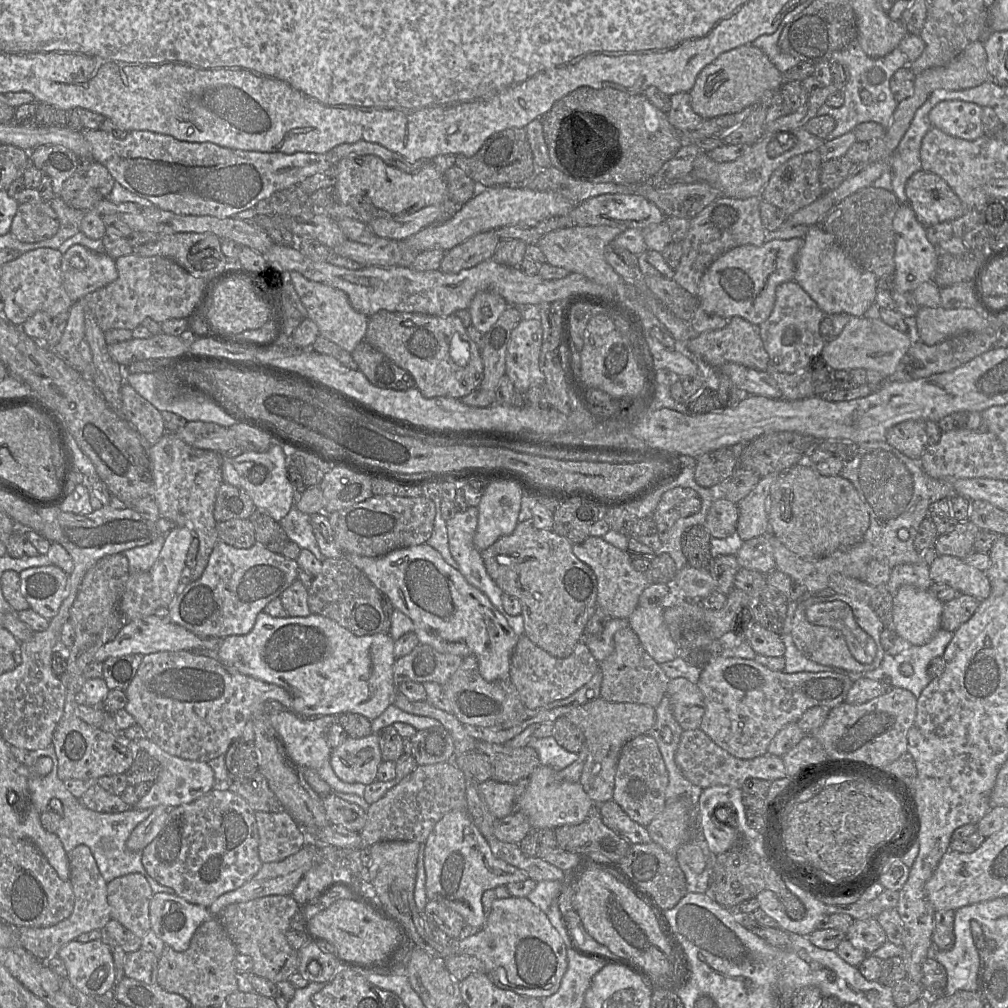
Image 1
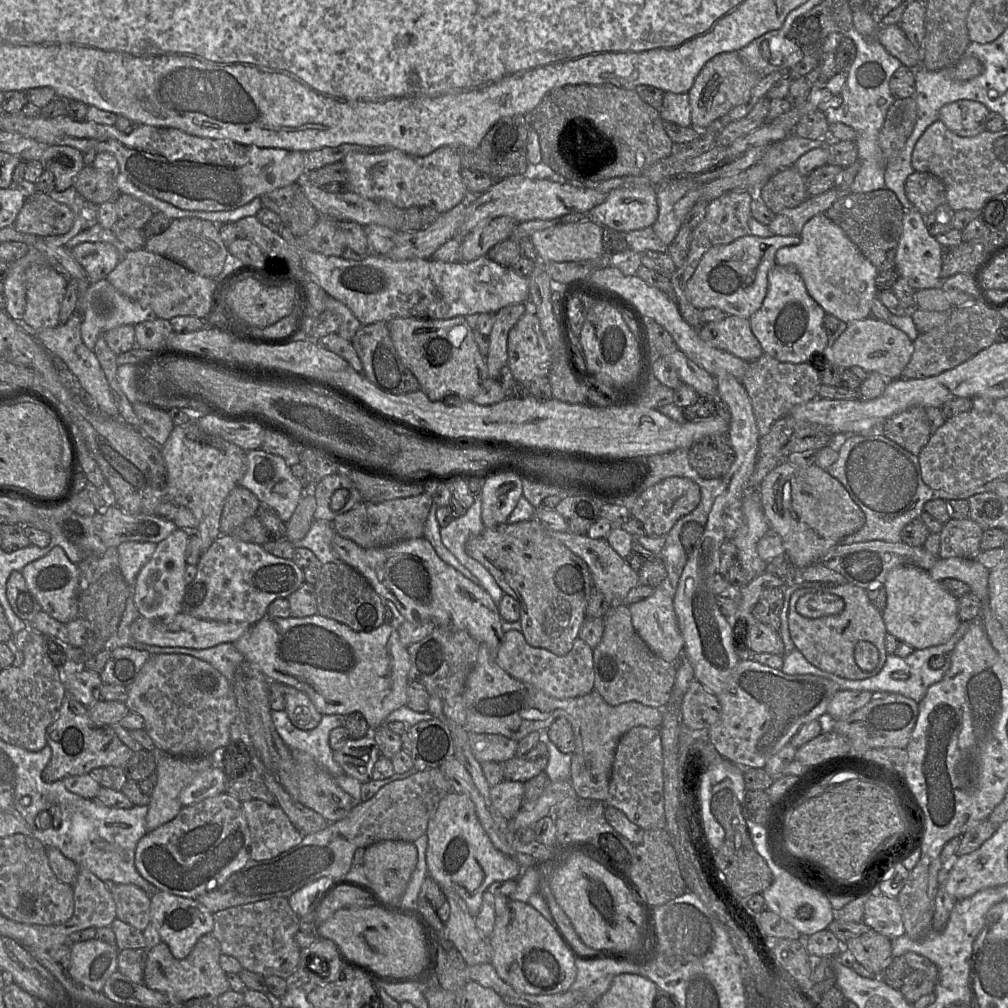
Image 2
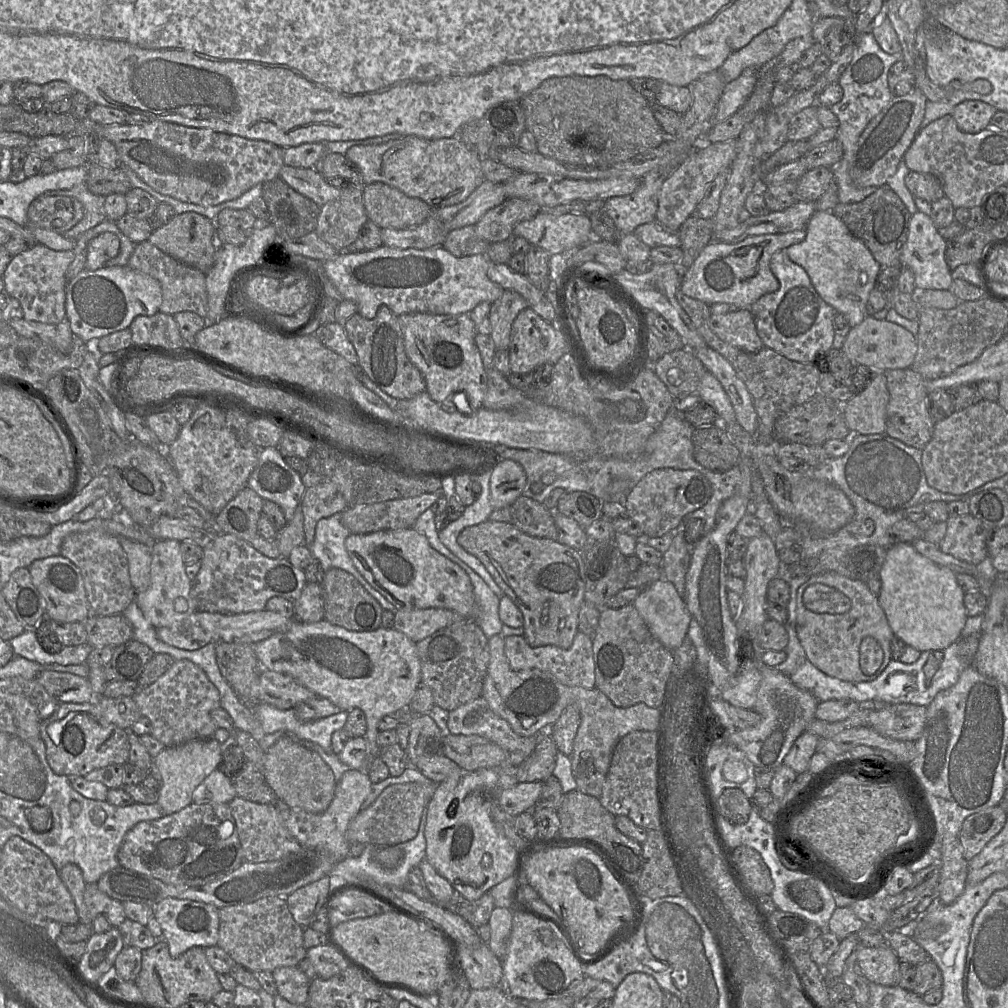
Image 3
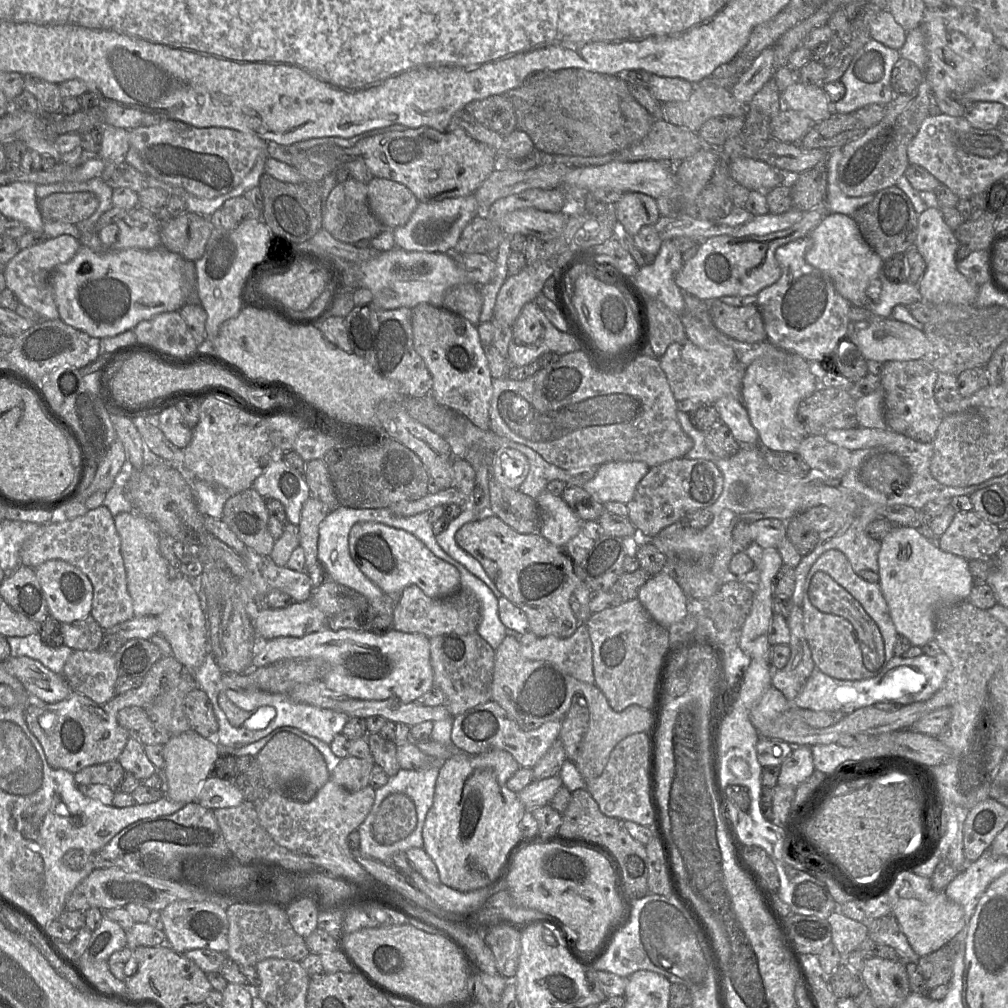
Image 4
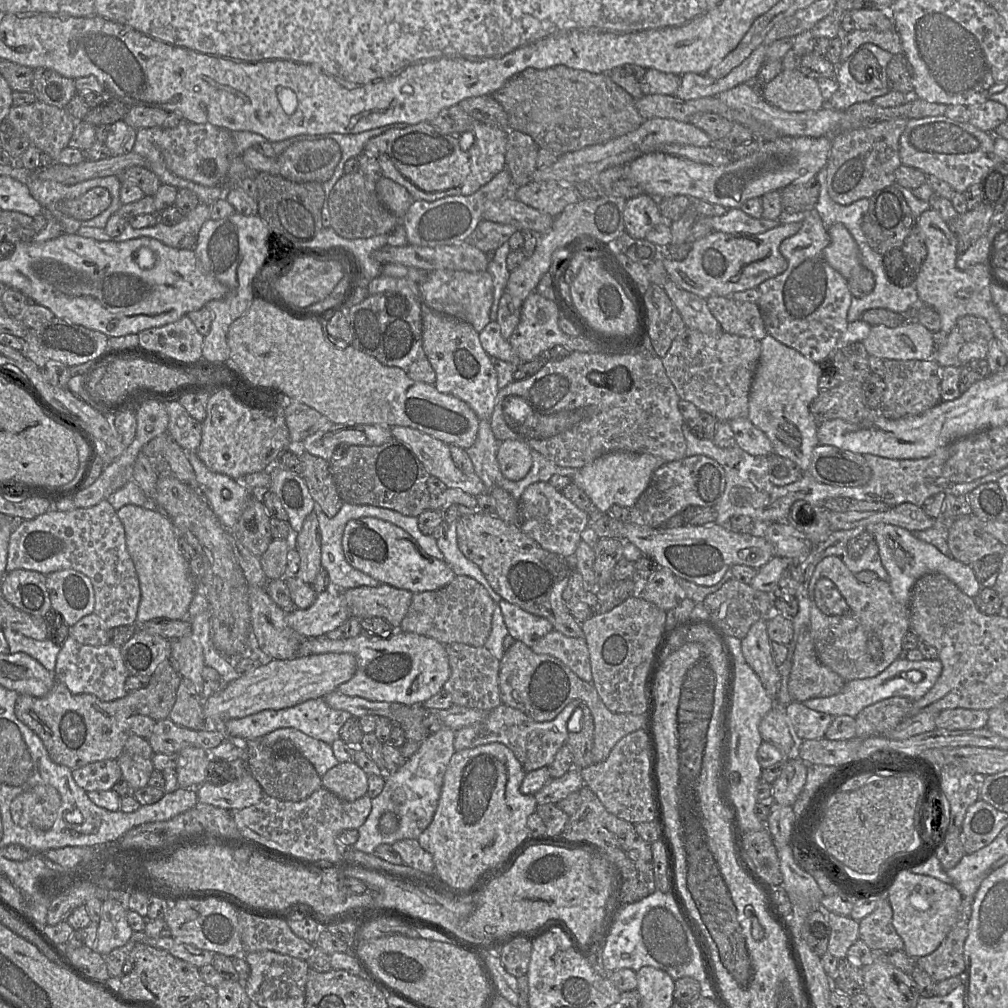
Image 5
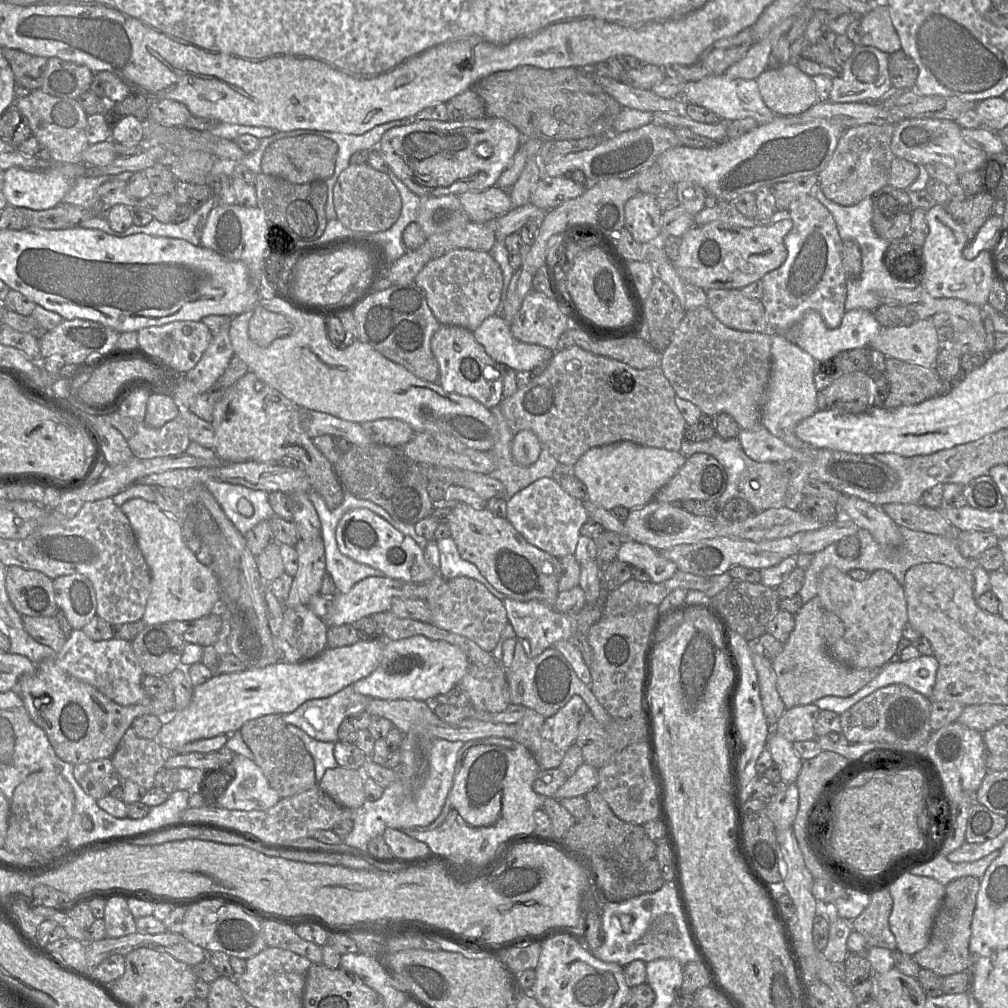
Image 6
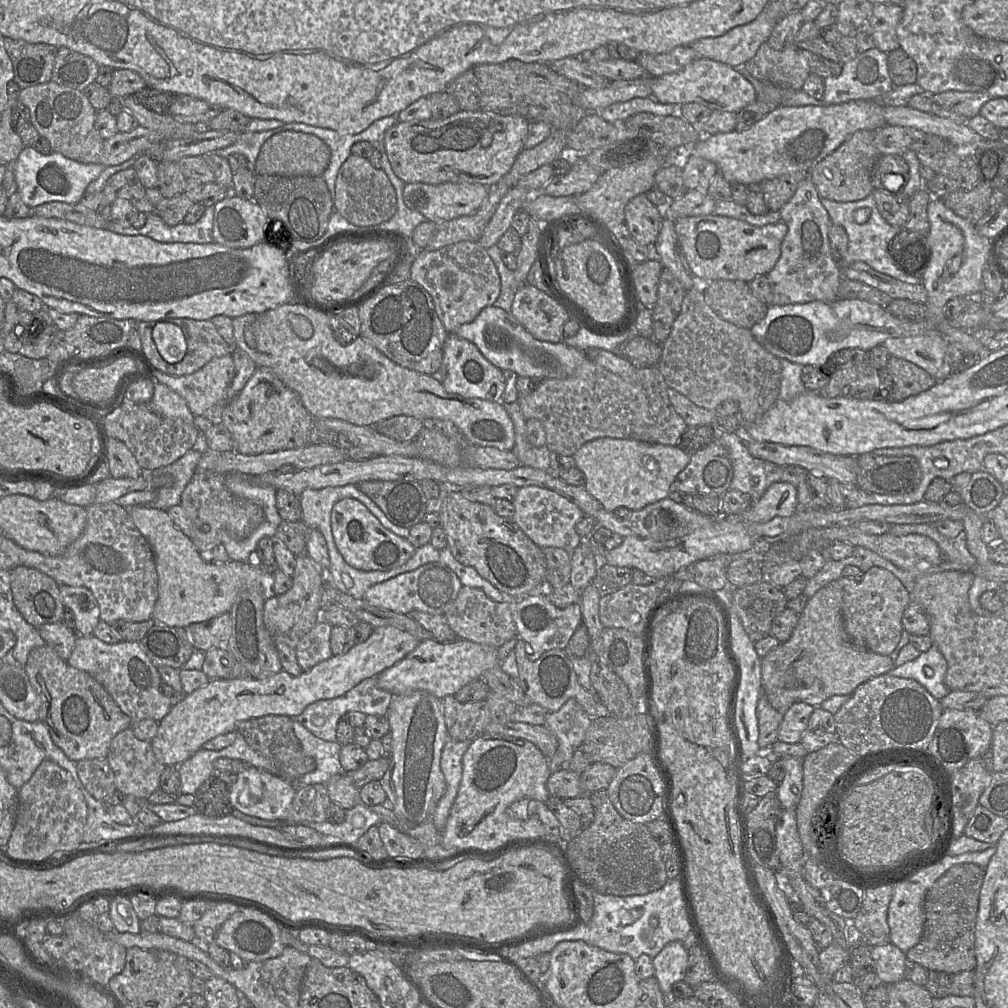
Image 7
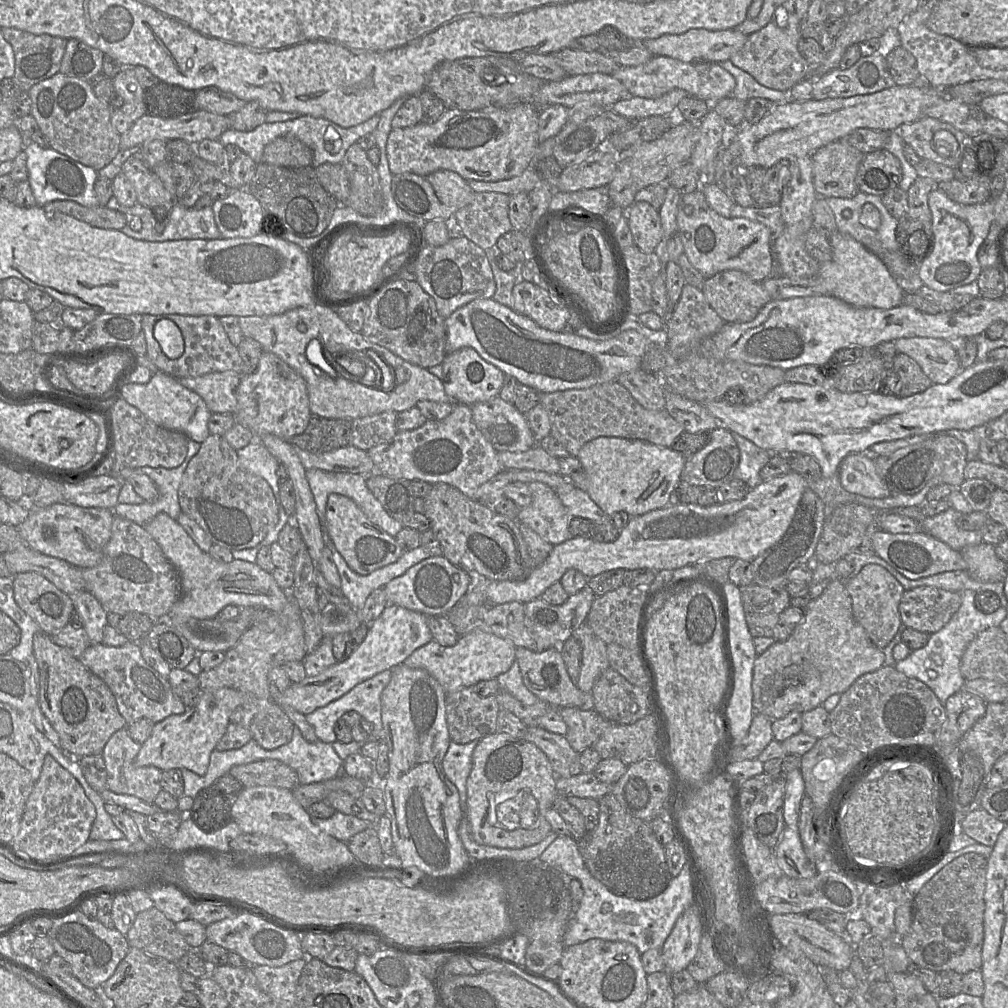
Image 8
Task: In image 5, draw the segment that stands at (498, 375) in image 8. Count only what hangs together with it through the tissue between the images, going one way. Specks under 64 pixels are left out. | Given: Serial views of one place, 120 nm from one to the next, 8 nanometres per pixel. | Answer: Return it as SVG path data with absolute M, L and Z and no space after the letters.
M423 304L422 345L436 373L437 391L459 398L471 407L479 420L490 421L499 391L497 372L473 326Z

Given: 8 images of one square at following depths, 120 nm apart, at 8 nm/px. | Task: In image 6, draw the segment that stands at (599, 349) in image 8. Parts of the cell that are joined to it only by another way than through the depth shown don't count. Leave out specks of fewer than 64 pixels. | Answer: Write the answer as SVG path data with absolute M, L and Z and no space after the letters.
M489 316L473 331L476 341L481 344L486 353L497 363L505 364L516 372L529 371L538 366L545 366L554 354L546 347L527 344L517 340L511 333L510 324L502 317Z

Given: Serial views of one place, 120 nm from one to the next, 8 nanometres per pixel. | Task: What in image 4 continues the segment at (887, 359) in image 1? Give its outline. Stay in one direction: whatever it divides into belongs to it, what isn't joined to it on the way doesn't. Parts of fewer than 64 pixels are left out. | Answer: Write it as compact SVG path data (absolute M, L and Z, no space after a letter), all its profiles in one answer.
M874 317L858 331L851 341L866 360L885 363L888 361L910 361L922 359L927 352L927 338L923 330L891 318Z

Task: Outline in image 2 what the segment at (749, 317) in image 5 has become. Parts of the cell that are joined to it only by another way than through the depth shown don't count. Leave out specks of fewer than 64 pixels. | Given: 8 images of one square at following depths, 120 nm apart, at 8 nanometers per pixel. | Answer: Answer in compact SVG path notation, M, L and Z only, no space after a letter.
M728 315L721 321L705 323L699 329L699 336L709 345L748 363L757 360L764 353L751 330L748 318Z

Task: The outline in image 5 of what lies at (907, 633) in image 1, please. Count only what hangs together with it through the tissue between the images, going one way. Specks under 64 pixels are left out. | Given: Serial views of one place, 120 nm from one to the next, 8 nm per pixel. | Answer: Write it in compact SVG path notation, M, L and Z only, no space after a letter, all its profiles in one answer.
M885 523L867 525L865 530L873 535L874 541L877 543L881 562L889 575L892 593L902 605L908 607L916 581L922 576L931 573L946 576L969 597L974 598L980 592L982 587L971 565L944 555L934 545L916 538L911 531Z

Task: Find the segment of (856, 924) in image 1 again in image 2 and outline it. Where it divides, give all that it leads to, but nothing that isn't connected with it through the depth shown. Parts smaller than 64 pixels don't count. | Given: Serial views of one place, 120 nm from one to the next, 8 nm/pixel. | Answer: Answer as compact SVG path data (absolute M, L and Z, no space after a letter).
M873 929L849 939L844 947L851 951L858 963L875 975L881 975L893 958L891 940Z

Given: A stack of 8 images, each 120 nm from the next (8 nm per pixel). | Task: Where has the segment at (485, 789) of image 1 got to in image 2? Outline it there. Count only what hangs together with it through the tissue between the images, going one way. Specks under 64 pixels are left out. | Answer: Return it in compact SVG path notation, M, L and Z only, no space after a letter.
M504 780L492 786L490 797L492 805L507 820L512 819L524 805L524 782Z

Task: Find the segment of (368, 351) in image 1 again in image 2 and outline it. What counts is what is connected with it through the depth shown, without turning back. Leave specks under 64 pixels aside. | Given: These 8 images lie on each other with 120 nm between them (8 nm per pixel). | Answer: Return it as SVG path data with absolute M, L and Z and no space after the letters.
M387 322L362 325L351 341L362 362L362 373L378 388L391 394L406 394L420 389L418 379L402 363L394 347Z

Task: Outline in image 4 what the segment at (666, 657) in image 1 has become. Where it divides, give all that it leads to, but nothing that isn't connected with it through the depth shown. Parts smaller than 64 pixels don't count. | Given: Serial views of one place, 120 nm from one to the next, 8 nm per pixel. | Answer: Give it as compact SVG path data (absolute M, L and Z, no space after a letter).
M666 572L653 575L640 588L637 599L660 625L669 628L689 613L689 600Z

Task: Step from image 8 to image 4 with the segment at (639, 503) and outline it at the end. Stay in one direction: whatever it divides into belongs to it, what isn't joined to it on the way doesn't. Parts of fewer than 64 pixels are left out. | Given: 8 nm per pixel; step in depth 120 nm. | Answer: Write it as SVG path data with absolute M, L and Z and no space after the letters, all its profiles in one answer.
M640 461L607 462L583 488L599 503L617 501L627 504L650 467Z

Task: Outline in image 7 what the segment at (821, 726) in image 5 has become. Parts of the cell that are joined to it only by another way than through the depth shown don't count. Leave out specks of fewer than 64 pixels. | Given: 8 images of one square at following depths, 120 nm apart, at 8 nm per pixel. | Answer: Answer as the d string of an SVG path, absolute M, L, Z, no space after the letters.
M804 702L793 703L783 715L777 741L787 744L800 743L814 708Z

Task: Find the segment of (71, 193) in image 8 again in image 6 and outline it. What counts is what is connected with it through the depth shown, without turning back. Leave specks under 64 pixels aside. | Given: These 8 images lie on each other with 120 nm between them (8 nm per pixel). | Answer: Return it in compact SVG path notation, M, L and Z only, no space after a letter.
M11 167L5 171L3 193L8 205L47 210L62 202L75 180L51 169L29 171Z

